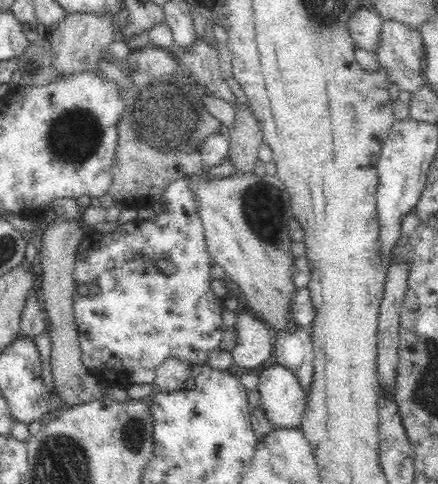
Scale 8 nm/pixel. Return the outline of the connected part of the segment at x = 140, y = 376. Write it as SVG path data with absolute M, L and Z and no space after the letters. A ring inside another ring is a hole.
M184 176L166 186L161 201L165 213L157 215L155 221L137 218L118 225L110 234L88 234L78 246L74 283L76 286L94 283L99 289L94 296L80 295L77 291L73 295L81 360L93 376L111 386L152 385L156 368L168 358L182 360L190 367L206 364L210 352L222 341L222 298L210 288L213 279L209 271L214 263L206 251L202 222L196 210L198 202L190 190L190 178L193 176ZM157 259L172 261L176 271L172 275L160 273L156 269Z

